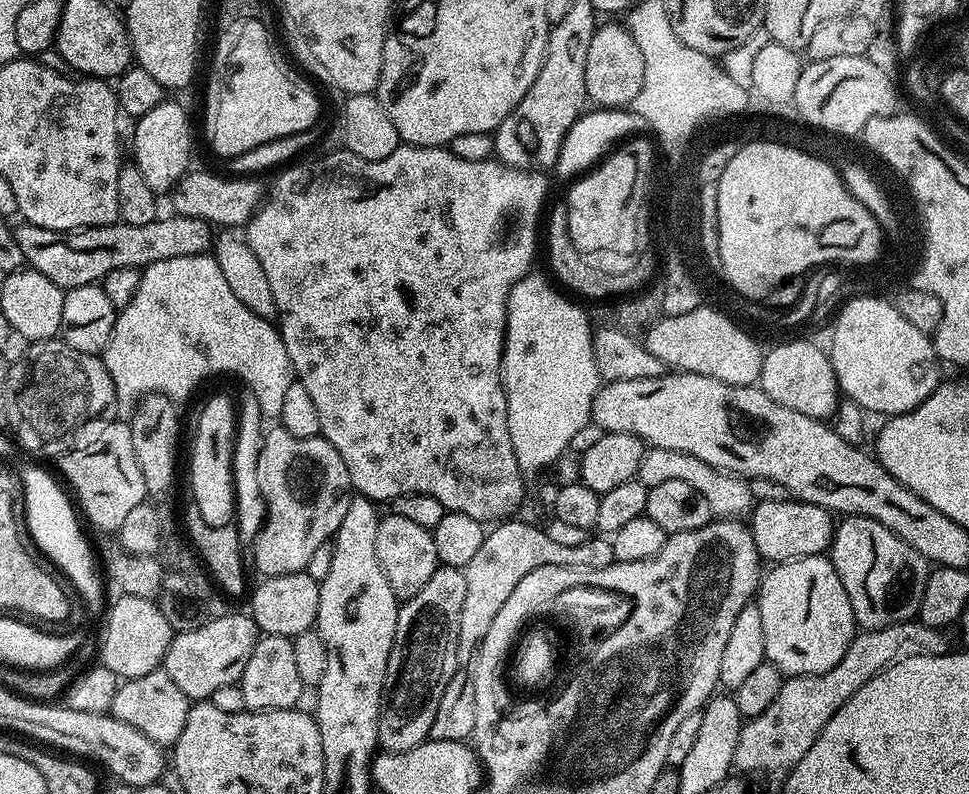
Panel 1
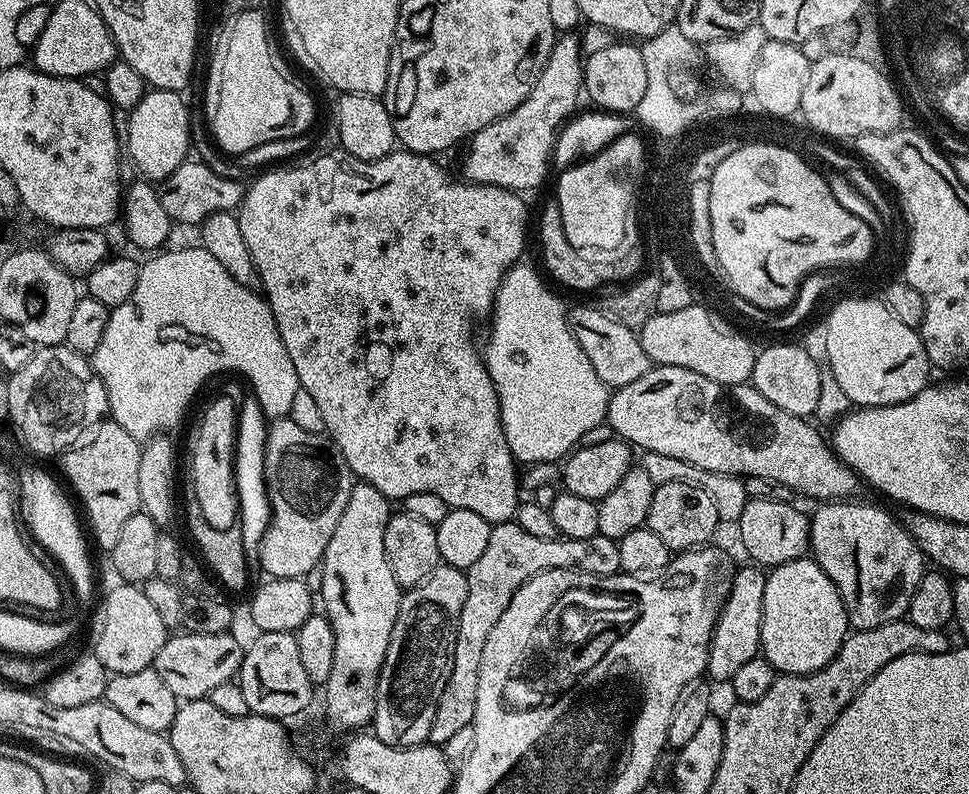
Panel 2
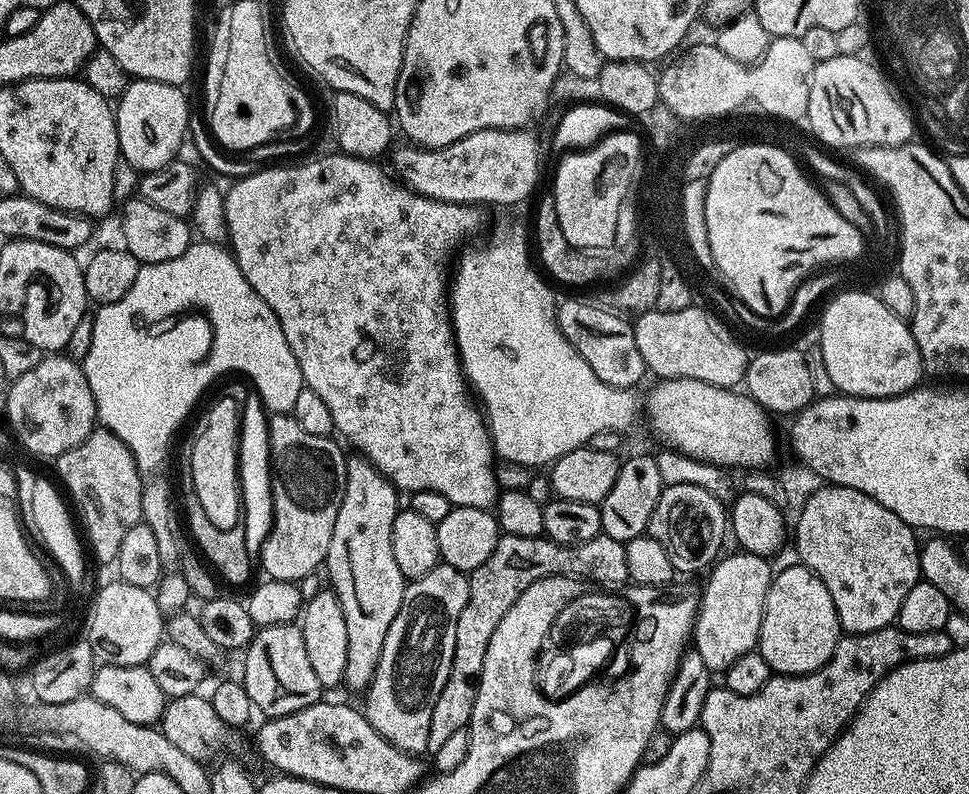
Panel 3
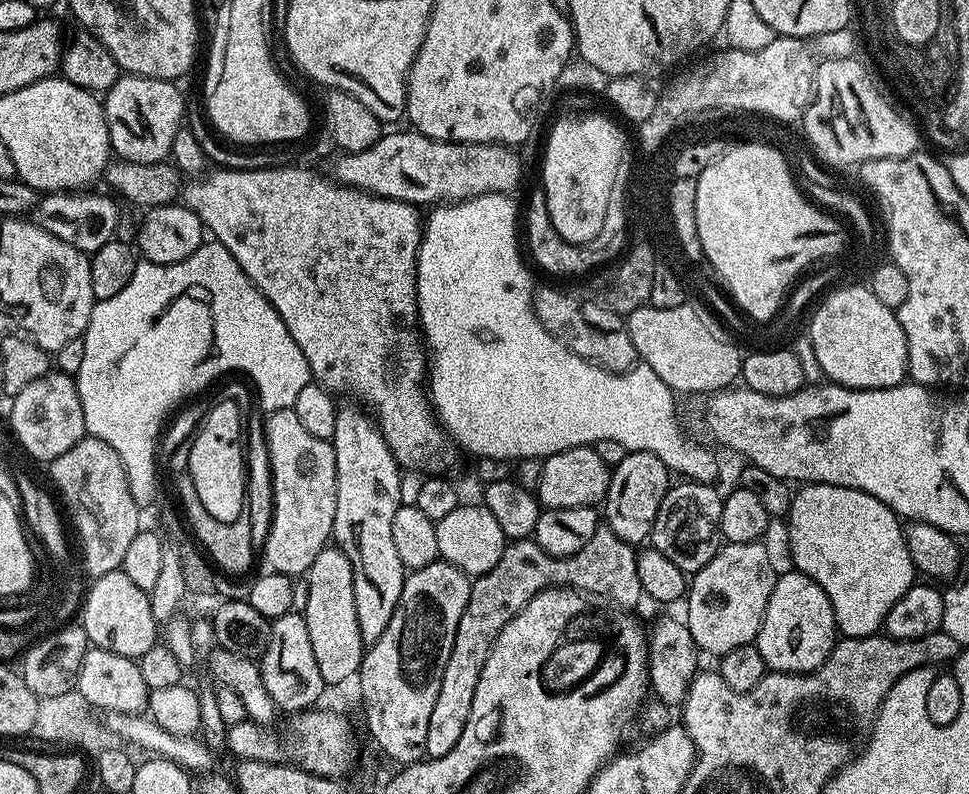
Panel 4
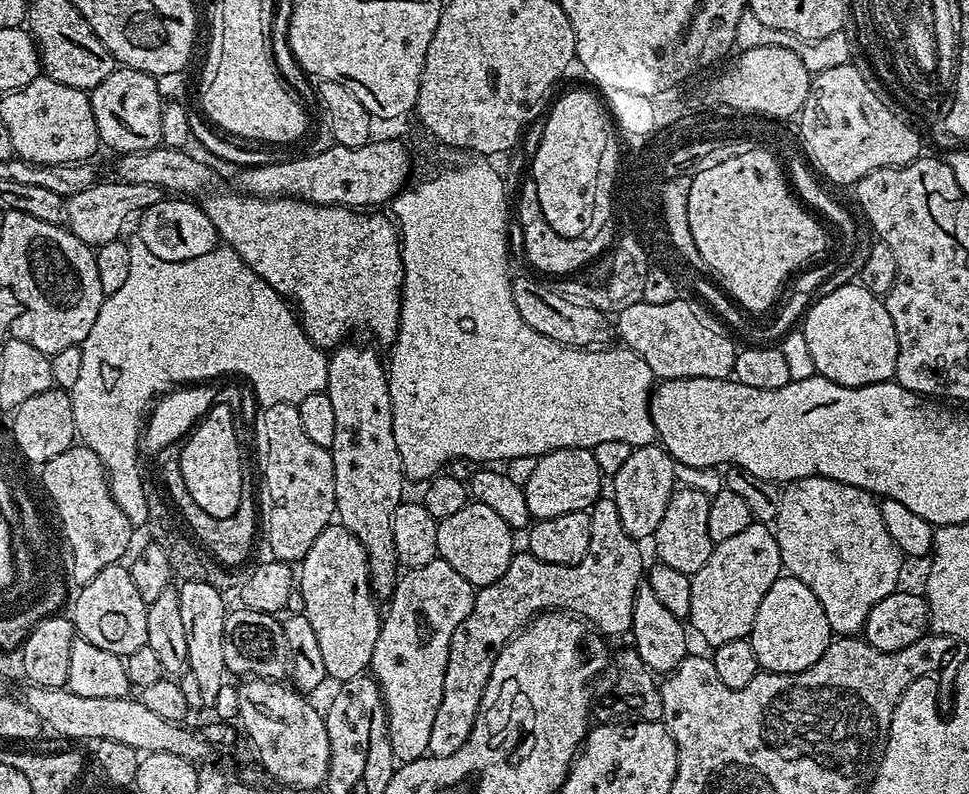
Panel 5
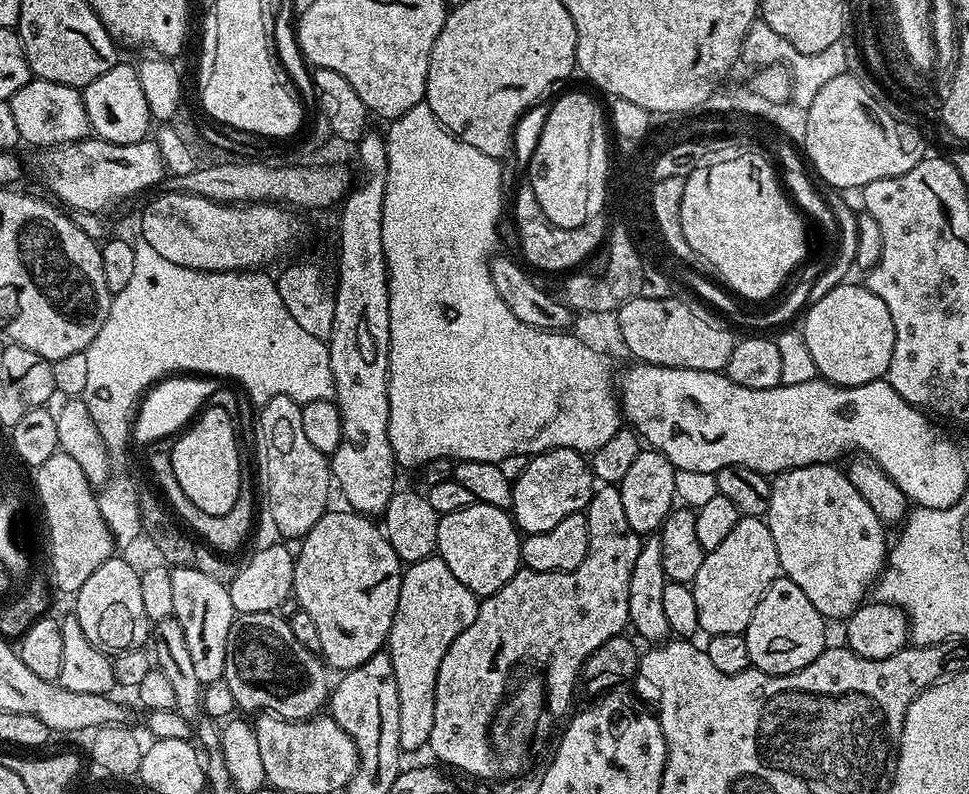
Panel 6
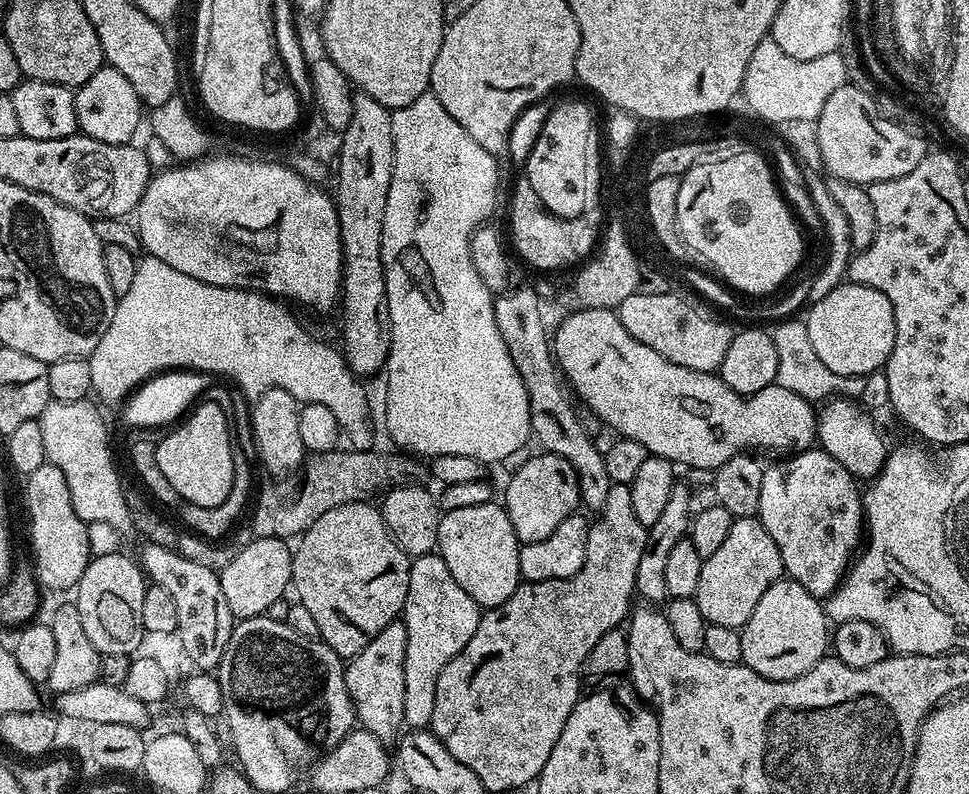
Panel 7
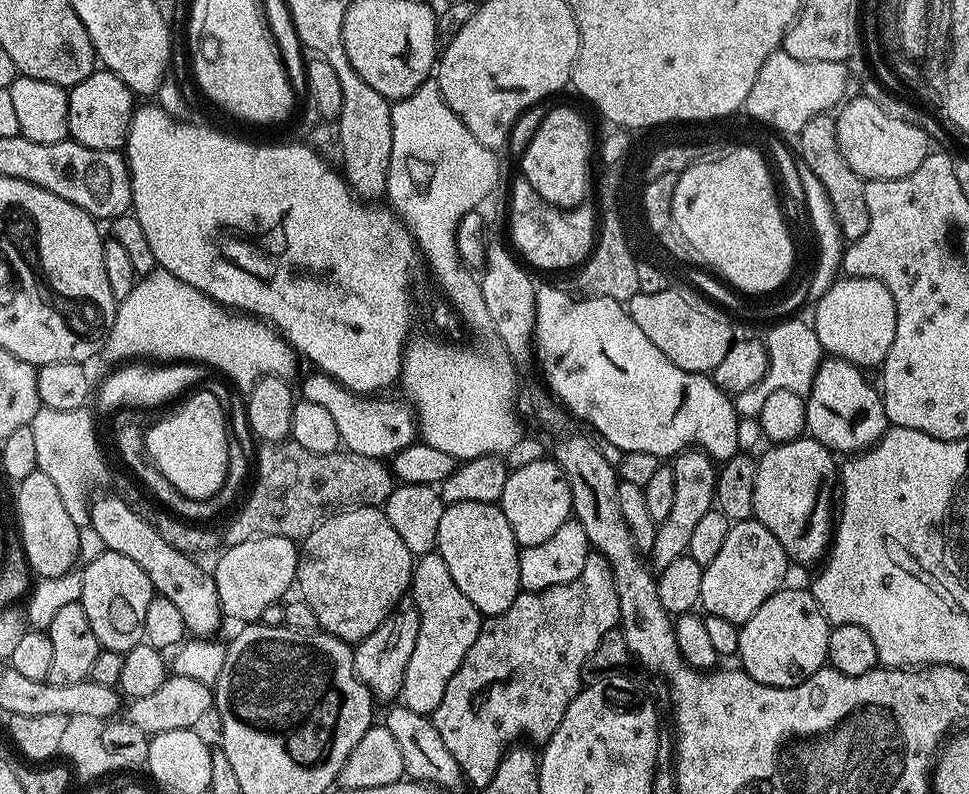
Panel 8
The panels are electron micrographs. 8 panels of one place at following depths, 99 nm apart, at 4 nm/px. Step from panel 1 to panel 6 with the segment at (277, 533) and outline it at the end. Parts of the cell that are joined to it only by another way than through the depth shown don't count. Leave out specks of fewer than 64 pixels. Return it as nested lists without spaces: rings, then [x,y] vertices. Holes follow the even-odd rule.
[[[279,396],[259,405],[260,417],[256,420],[256,456],[260,459],[260,480],[264,483],[264,500],[268,503],[268,516],[284,536],[302,538],[329,511],[328,495],[334,492],[332,465],[306,438],[302,430],[302,407],[295,400]]]

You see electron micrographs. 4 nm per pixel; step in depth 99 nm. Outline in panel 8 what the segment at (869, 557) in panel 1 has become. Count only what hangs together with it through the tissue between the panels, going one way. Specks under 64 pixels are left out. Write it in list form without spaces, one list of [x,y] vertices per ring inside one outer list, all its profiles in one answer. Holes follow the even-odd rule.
[[[807,434],[785,444],[772,444],[769,449],[769,452],[759,453],[756,462],[752,515],[778,538],[793,565],[815,565],[829,551],[834,536],[837,457]]]

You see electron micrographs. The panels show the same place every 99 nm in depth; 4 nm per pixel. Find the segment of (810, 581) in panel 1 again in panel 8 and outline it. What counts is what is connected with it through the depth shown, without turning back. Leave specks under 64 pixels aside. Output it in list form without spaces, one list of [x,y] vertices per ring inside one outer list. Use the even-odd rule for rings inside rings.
[[[781,587],[780,591],[766,598],[751,618],[739,625],[739,667],[750,678],[775,688],[800,684],[828,664],[828,619],[807,587],[788,587]]]

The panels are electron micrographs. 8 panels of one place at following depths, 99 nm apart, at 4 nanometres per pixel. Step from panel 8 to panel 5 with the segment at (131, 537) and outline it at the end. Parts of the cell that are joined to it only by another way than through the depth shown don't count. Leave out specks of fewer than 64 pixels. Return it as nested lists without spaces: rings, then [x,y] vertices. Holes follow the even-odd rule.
[[[186,581],[179,585],[178,603],[182,612],[183,629],[186,632],[186,654],[188,655],[187,672],[194,674],[199,685],[199,693],[205,705],[215,705],[218,690],[226,683],[229,675],[226,666],[226,654],[222,651],[224,637],[225,597],[218,589],[202,581]]]

